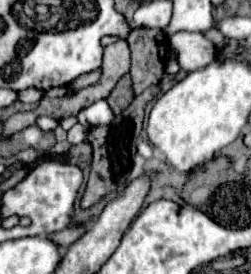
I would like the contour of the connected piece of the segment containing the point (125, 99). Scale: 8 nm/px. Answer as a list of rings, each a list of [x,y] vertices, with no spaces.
[[[124,74],[118,80],[118,84],[112,90],[112,94],[108,96],[108,104],[110,104],[112,112],[118,116],[118,114],[122,114],[130,106],[132,100],[134,100],[134,96],[132,96],[132,82],[130,82],[130,76]]]

